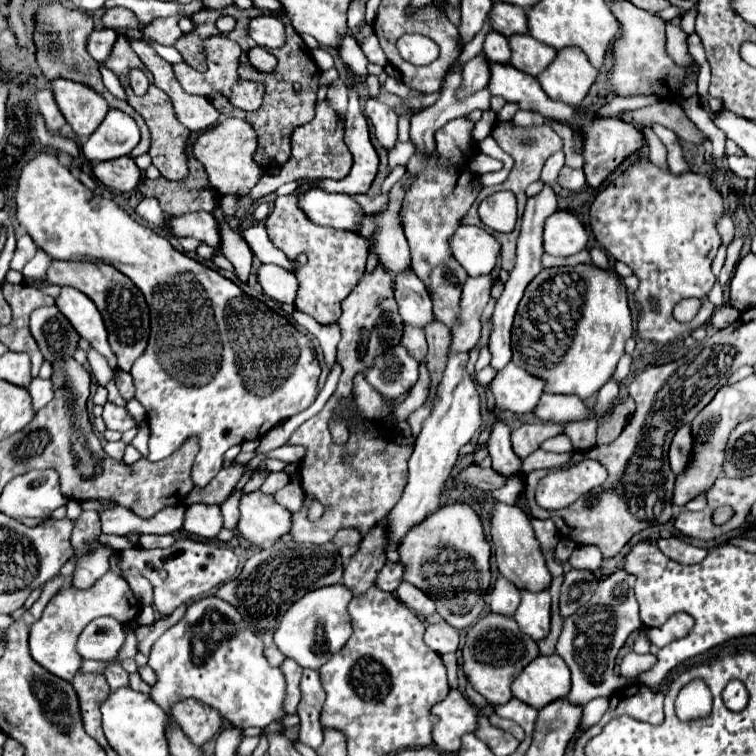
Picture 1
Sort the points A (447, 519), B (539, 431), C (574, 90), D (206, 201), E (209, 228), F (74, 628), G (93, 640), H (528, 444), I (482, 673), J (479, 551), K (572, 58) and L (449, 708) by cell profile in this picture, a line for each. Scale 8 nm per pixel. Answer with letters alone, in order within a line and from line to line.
A J
B H
C K
D
E
F
G
I
L

